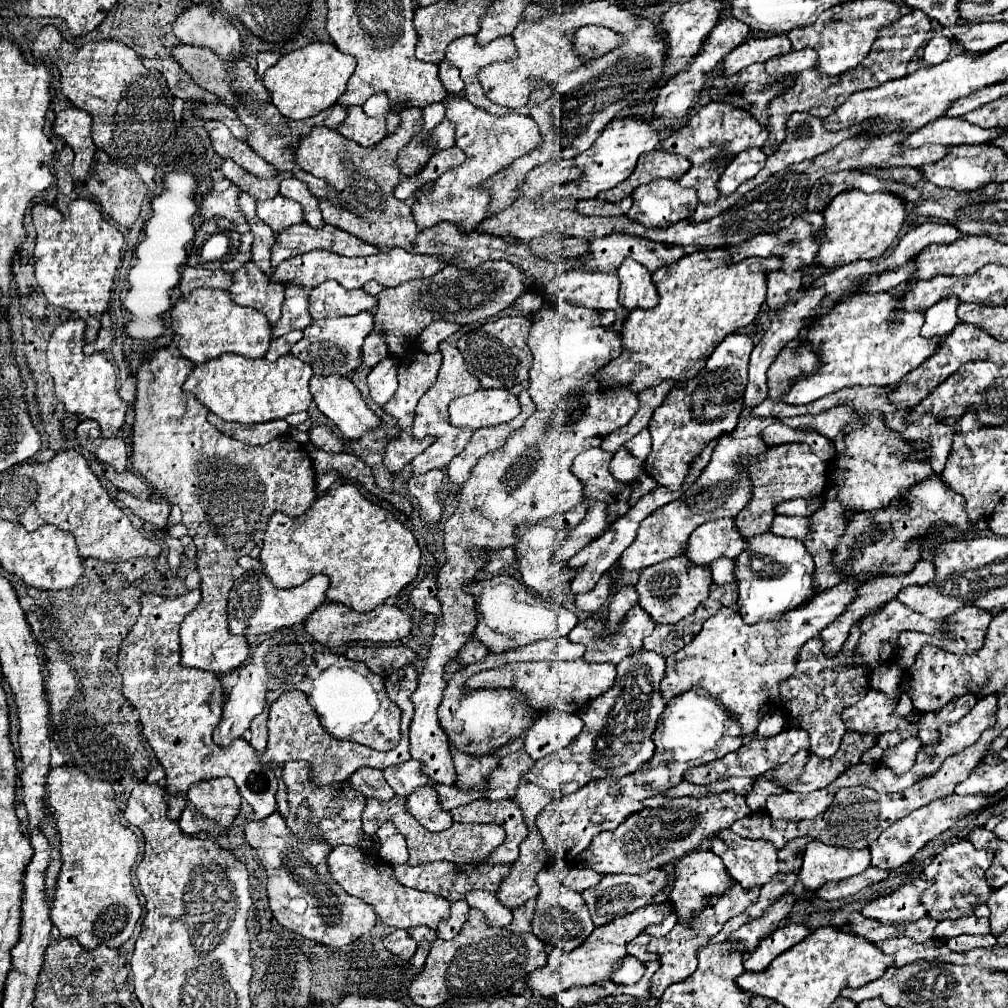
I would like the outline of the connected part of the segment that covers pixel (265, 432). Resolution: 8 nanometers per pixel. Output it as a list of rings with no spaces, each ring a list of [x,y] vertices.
[[[208,414],[208,422],[214,424],[216,428],[220,428],[222,432],[226,432],[228,436],[244,442],[244,444],[266,444],[282,434],[286,434],[288,430],[288,422],[286,420],[272,420],[272,422],[262,422],[262,424],[238,424],[238,422],[224,422],[222,418],[216,418],[216,414]]]

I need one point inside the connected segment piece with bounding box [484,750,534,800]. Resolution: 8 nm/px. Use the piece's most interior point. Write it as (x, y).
(503, 784)

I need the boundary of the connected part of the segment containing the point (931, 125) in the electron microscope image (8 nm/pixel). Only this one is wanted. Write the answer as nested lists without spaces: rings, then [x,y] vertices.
[[[936,118],[928,122],[928,126],[922,126],[914,134],[906,138],[906,144],[912,148],[918,148],[922,144],[948,144],[948,146],[958,146],[958,144],[986,144],[994,138],[1000,138],[1000,128],[980,128],[964,118]]]

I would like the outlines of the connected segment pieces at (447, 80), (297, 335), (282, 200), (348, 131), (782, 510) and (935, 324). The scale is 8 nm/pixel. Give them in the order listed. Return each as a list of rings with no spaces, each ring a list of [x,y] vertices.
[[[446,60],[440,62],[438,68],[440,68],[438,74],[440,74],[440,80],[442,80],[444,88],[450,94],[460,94],[464,90],[464,82],[456,82],[456,68],[452,68],[450,64],[446,64]]]
[[[296,330],[296,332],[290,332],[286,336],[280,336],[280,338],[274,338],[268,352],[266,352],[266,360],[278,360],[280,356],[284,354],[290,354],[290,348],[292,344],[296,344],[298,340],[302,338],[302,330]]]
[[[278,194],[276,198],[264,200],[256,204],[256,214],[262,222],[266,222],[276,234],[280,234],[280,230],[286,230],[294,224],[302,224],[304,222],[304,212],[302,206],[296,200],[290,200],[282,194]]]
[[[350,106],[344,122],[336,130],[360,146],[372,146],[386,136],[386,116],[370,118],[360,106]]]
[[[794,498],[794,500],[786,500],[786,502],[780,502],[776,506],[776,512],[778,514],[784,514],[784,516],[810,516],[816,508],[822,506],[822,498],[816,500],[816,506],[812,510],[806,508],[806,502],[804,498]]]
[[[955,295],[948,296],[926,310],[926,322],[922,326],[924,336],[946,336],[958,324],[957,308],[960,304]]]

